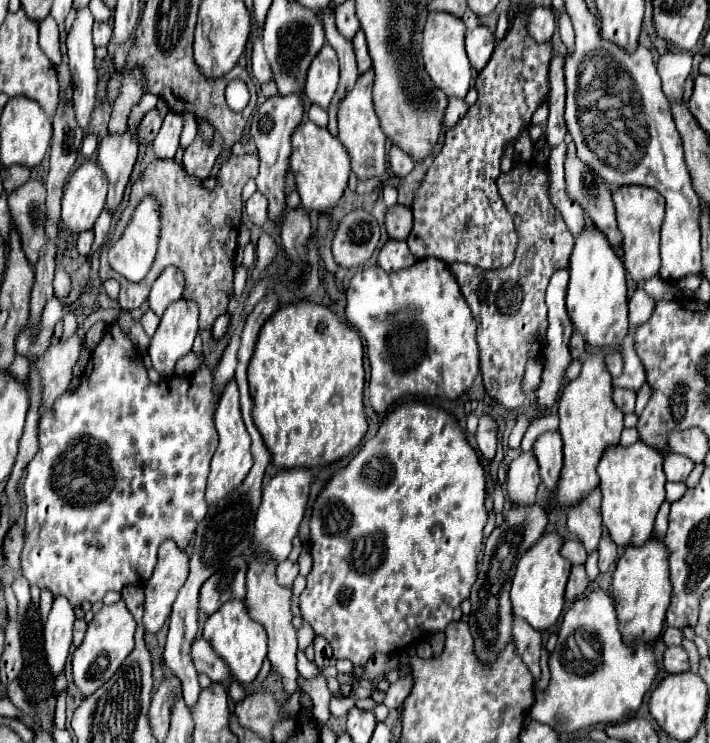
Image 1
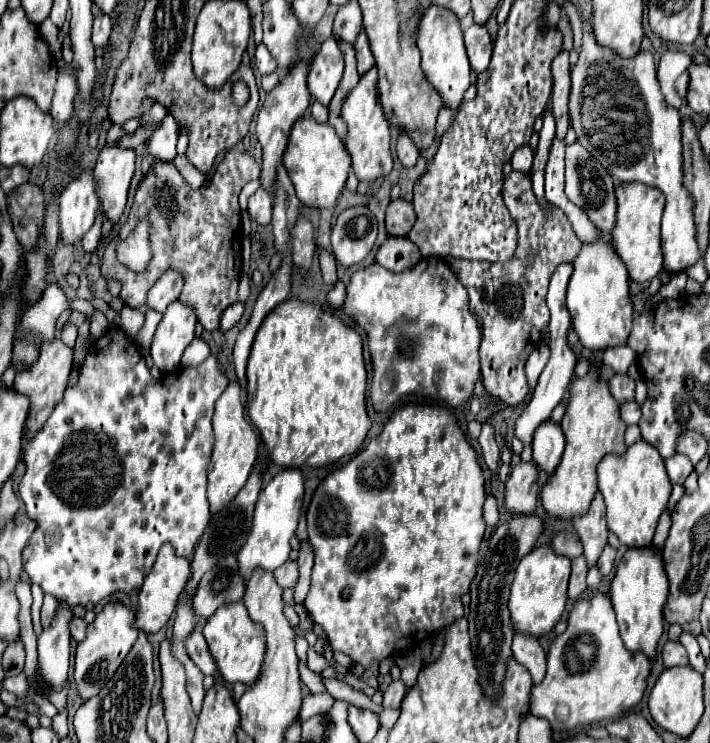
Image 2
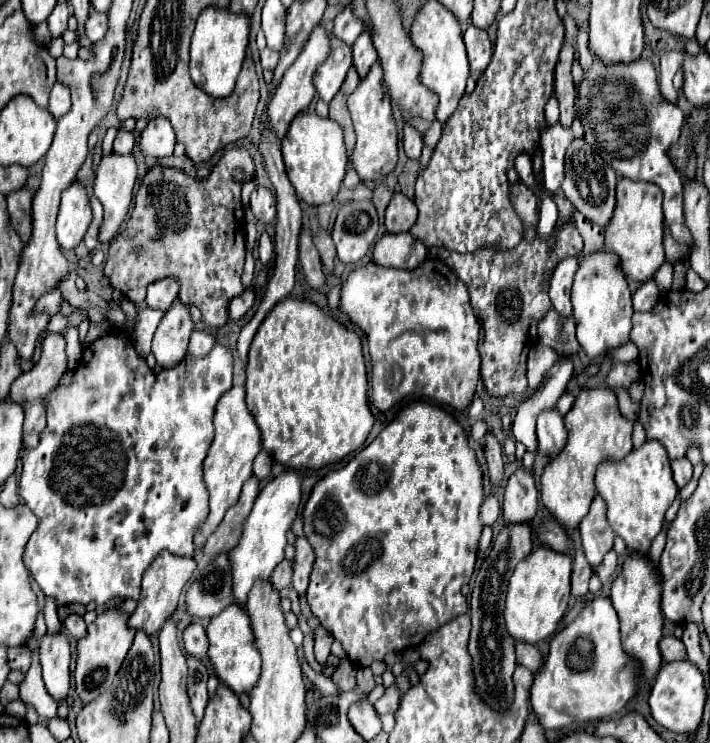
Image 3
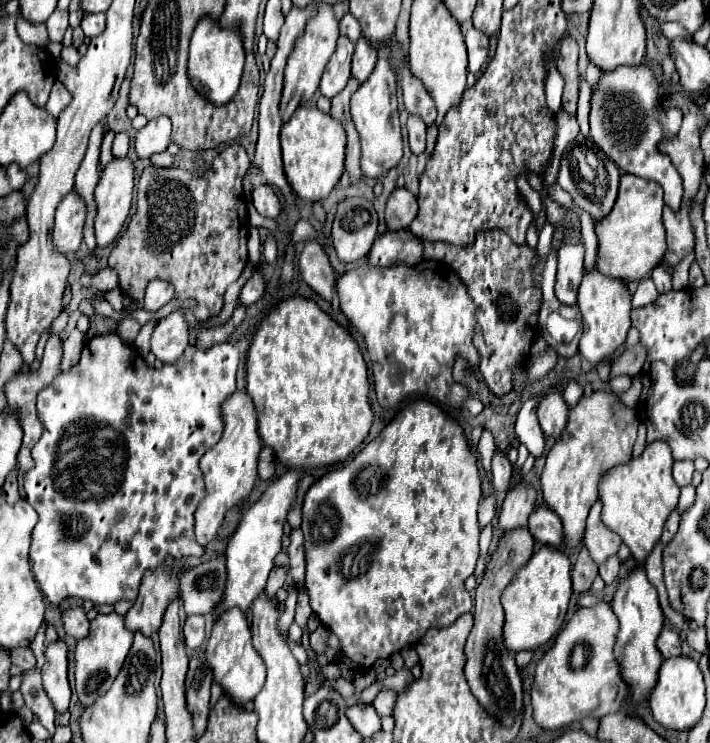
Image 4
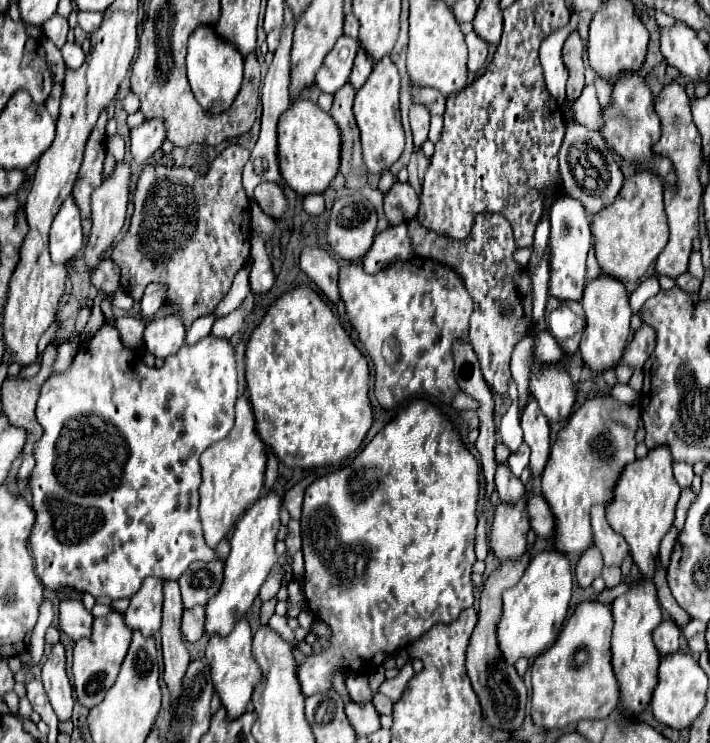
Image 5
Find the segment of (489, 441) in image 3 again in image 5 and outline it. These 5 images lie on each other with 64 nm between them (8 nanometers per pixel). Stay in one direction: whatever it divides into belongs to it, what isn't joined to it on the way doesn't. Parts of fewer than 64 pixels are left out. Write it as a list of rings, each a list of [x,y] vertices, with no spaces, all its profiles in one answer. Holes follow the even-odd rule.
[[[508,464],[496,466],[496,492],[502,502],[516,502],[526,492],[524,484],[518,478],[514,478]]]

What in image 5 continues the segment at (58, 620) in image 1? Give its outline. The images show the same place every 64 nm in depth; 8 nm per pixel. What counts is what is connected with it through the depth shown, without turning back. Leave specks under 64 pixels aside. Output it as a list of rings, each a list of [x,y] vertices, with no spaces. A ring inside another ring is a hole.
[[[60,642],[52,646],[52,652],[42,666],[42,684],[54,712],[58,714],[58,720],[70,720],[74,700],[72,700],[72,686],[66,676],[66,654]]]

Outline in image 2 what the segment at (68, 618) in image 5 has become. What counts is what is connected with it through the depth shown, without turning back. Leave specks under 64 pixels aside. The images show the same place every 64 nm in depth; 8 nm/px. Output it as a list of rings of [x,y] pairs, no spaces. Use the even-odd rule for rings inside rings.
[[[72,618],[70,622],[70,634],[76,642],[82,642],[86,636],[86,622],[82,618]]]

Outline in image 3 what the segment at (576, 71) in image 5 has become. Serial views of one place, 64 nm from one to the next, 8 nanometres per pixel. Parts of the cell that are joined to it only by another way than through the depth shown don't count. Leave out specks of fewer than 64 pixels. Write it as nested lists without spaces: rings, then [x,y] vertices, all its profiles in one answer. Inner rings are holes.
[[[564,44],[558,56],[558,64],[554,70],[554,92],[560,106],[560,126],[570,128],[576,112],[574,112],[574,100],[576,100],[576,88],[570,74],[574,60],[574,48],[570,44]]]

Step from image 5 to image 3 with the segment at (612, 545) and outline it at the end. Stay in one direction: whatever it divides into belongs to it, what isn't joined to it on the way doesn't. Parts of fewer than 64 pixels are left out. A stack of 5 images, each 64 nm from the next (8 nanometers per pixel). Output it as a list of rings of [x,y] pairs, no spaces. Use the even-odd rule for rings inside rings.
[[[600,494],[594,498],[590,512],[588,516],[584,516],[578,530],[582,536],[582,548],[586,560],[592,568],[596,568],[604,558],[604,554],[612,550],[612,540],[614,540],[614,532],[606,522],[606,504]]]

